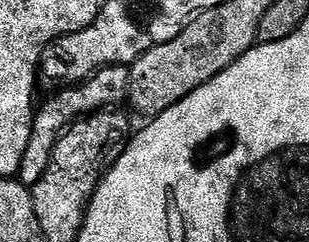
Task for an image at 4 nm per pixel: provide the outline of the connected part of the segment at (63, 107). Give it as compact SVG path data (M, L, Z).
M116 64L100 68L93 76L79 84L62 87L45 105L38 107L33 114L33 129L27 142L27 150L23 150L23 162L19 166L16 179L26 186L32 186L43 178L47 166L51 162L51 154L57 145L57 139L69 131L70 126L80 121L82 116L90 116L93 112L112 109L129 95L129 70L126 65Z

